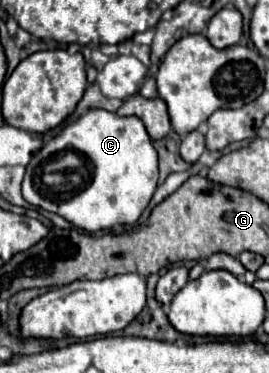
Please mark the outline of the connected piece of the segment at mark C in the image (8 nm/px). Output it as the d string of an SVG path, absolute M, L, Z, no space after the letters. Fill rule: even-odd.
M91 109L63 127L33 155L23 179L23 199L93 233L111 229L113 225L135 223L155 193L157 177L157 151L151 145L143 121L139 117L121 117L105 109ZM67 151L77 155L77 169L85 169L85 181L69 193L57 193L43 183L41 175L59 171L59 167L65 165L61 159L65 159Z

